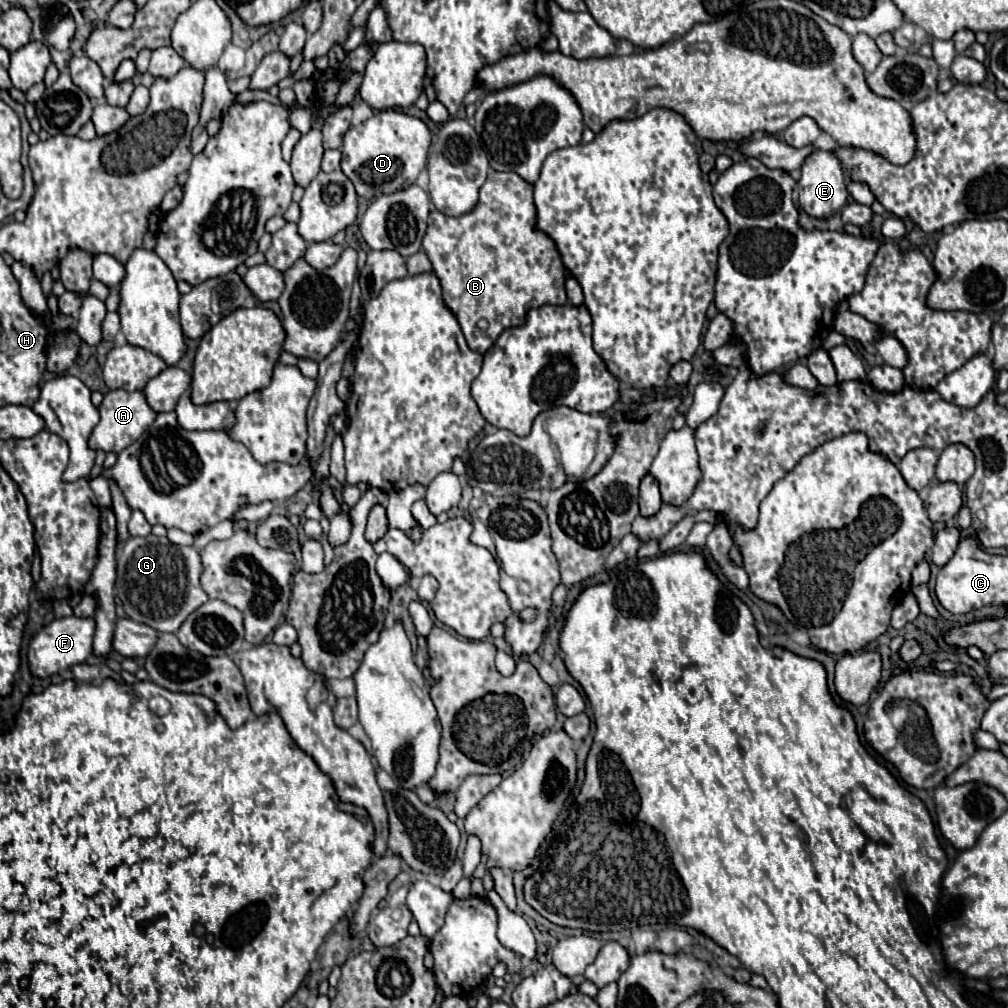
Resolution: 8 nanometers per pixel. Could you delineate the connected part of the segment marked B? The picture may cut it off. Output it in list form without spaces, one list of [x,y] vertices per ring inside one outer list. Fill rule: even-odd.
[[[491,170],[479,190],[479,202],[471,212],[453,218],[433,210],[427,224],[423,250],[441,282],[441,298],[459,320],[471,350],[485,354],[505,328],[523,324],[531,308],[567,304],[561,258],[553,242],[533,228],[533,184],[515,172]],[[479,318],[489,322],[489,328],[483,332],[475,326]]]

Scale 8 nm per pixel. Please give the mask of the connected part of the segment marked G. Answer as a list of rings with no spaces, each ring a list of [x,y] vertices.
[[[149,534],[129,538],[117,552],[117,596],[123,602],[125,614],[157,632],[177,632],[185,618],[209,600],[199,582],[201,574],[203,564],[199,552],[193,546],[175,546],[165,536],[157,538]]]

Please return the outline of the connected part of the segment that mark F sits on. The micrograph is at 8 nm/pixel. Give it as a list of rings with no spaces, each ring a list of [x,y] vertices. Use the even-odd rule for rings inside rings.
[[[67,616],[67,618],[55,618],[47,626],[43,626],[31,638],[31,644],[29,644],[29,650],[27,650],[31,674],[37,676],[37,678],[47,678],[47,676],[57,674],[57,672],[61,672],[61,670],[65,670],[73,664],[85,662],[87,656],[93,652],[93,632],[95,632],[93,618]]]

